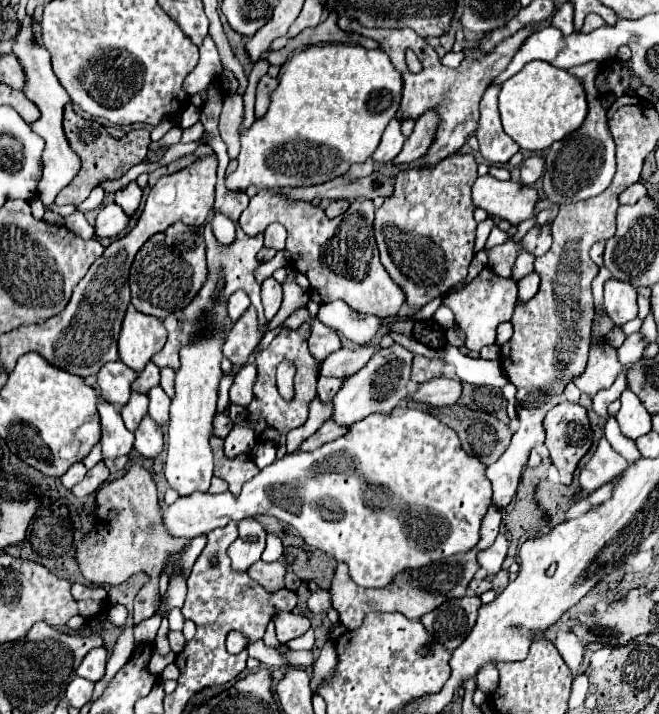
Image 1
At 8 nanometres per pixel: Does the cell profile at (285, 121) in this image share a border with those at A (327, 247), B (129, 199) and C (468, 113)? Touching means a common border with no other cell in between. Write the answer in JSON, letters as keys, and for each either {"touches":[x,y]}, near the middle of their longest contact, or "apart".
{"A":{"touches":[266,188]},"B":"apart","C":{"touches":[399,74]}}

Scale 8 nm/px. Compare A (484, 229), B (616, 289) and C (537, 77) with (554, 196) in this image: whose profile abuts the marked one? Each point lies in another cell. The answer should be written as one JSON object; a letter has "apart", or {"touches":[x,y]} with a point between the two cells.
{"A":"apart","B":"apart","C":{"touches":[587,108]}}

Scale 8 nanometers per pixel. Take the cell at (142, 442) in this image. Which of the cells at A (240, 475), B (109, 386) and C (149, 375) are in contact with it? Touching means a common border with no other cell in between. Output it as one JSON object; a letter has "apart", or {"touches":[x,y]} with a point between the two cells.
{"A":"apart","B":"apart","C":"apart"}

